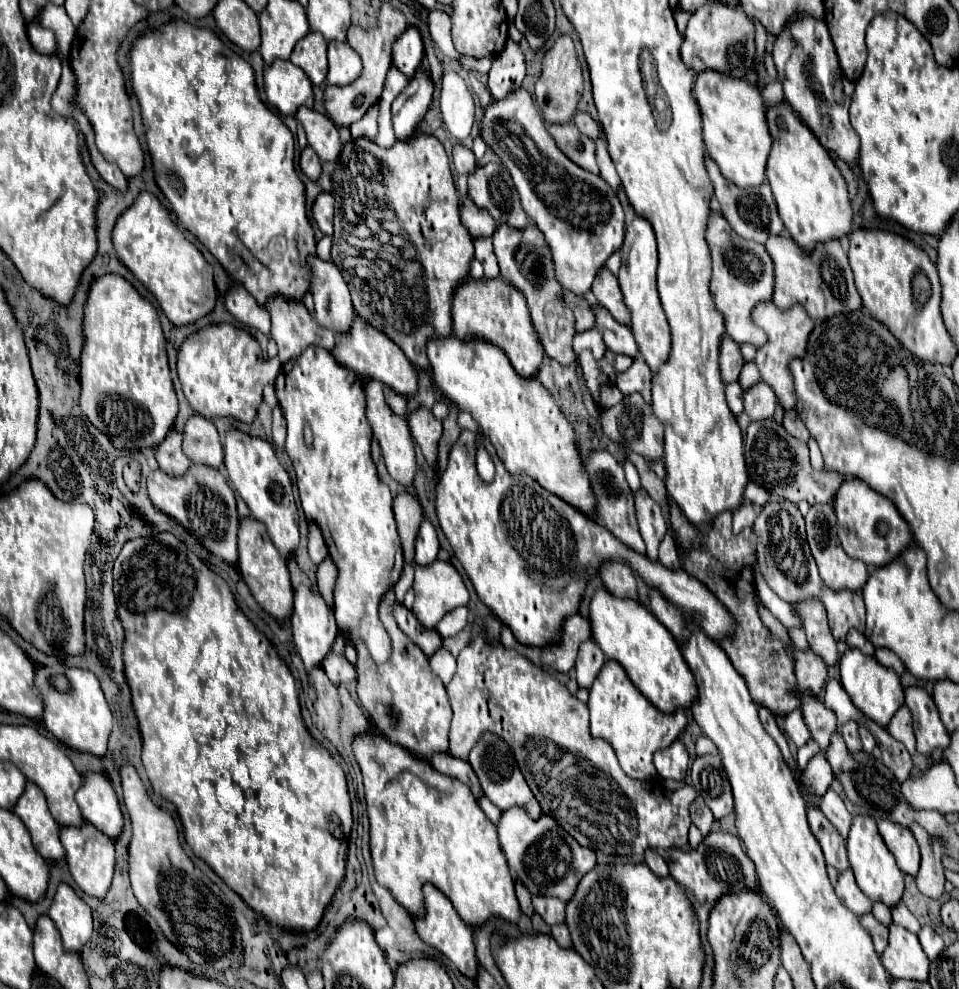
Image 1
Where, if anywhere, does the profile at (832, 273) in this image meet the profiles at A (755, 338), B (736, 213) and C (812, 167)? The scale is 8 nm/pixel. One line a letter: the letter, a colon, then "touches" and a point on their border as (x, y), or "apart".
A: touches (773, 270)
B: touches (774, 236)
C: touches (814, 248)

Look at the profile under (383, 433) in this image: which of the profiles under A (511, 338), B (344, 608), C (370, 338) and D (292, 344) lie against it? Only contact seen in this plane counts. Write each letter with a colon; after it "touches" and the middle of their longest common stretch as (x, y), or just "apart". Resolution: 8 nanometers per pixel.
A: apart
B: touches (365, 409)
C: touches (377, 380)
D: apart

